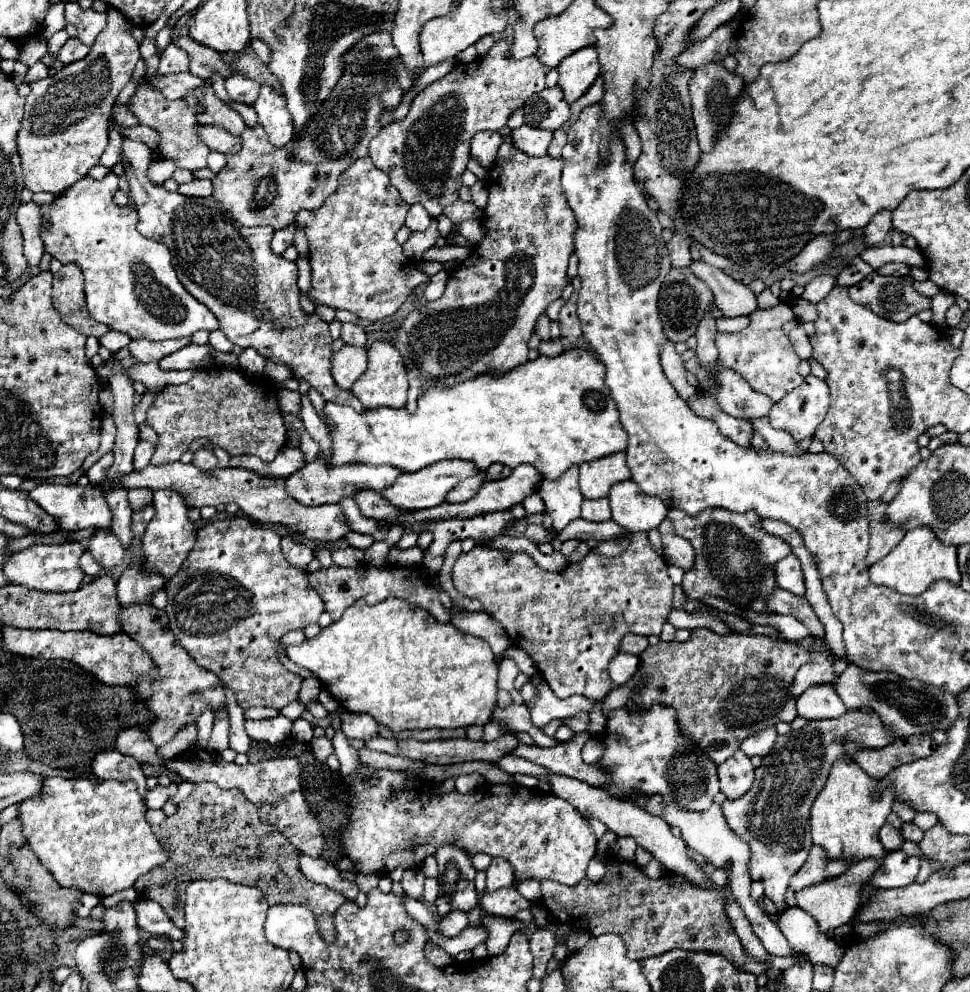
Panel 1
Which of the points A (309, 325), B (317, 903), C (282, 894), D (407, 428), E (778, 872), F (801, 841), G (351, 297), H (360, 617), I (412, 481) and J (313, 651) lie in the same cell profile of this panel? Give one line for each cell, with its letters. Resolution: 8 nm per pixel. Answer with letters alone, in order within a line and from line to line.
A
B C
D
E F
G
H J
I

